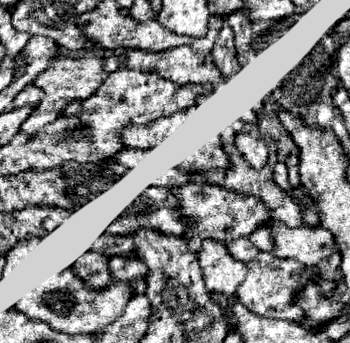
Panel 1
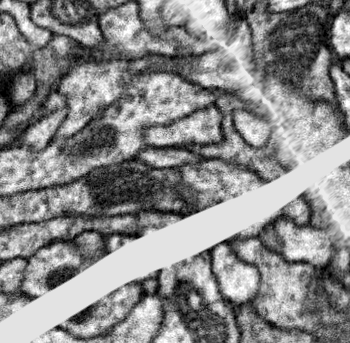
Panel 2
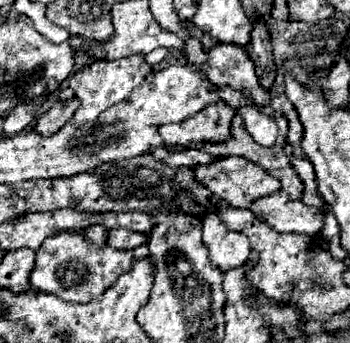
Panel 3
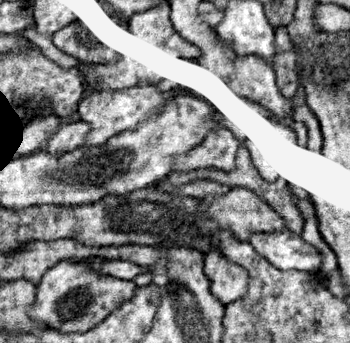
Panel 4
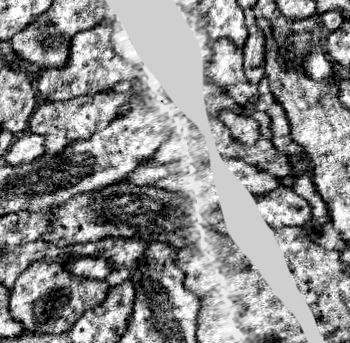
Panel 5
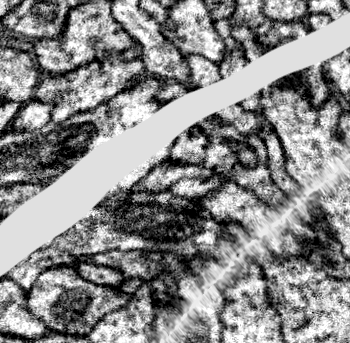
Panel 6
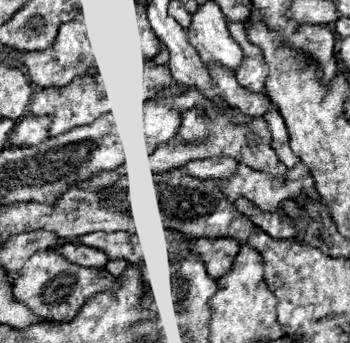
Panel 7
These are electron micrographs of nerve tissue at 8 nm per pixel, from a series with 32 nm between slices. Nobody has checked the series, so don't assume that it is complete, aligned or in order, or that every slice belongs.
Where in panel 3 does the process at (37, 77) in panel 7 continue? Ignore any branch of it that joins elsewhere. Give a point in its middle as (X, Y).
(137, 31)

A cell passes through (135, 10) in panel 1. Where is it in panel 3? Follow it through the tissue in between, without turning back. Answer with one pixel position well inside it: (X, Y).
(183, 3)

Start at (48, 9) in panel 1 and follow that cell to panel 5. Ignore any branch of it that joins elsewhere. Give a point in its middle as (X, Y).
(50, 41)

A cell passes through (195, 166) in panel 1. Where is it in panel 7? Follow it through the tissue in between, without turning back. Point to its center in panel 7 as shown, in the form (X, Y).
(195, 125)

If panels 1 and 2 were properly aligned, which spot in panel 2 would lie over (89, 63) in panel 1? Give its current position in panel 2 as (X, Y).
(112, 65)

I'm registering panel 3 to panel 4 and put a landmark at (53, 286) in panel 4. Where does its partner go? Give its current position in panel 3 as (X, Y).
(54, 254)

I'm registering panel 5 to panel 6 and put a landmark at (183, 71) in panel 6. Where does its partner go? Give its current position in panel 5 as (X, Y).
(208, 61)

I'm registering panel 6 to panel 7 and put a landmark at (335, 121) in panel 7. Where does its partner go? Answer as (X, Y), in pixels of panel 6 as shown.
(333, 145)

